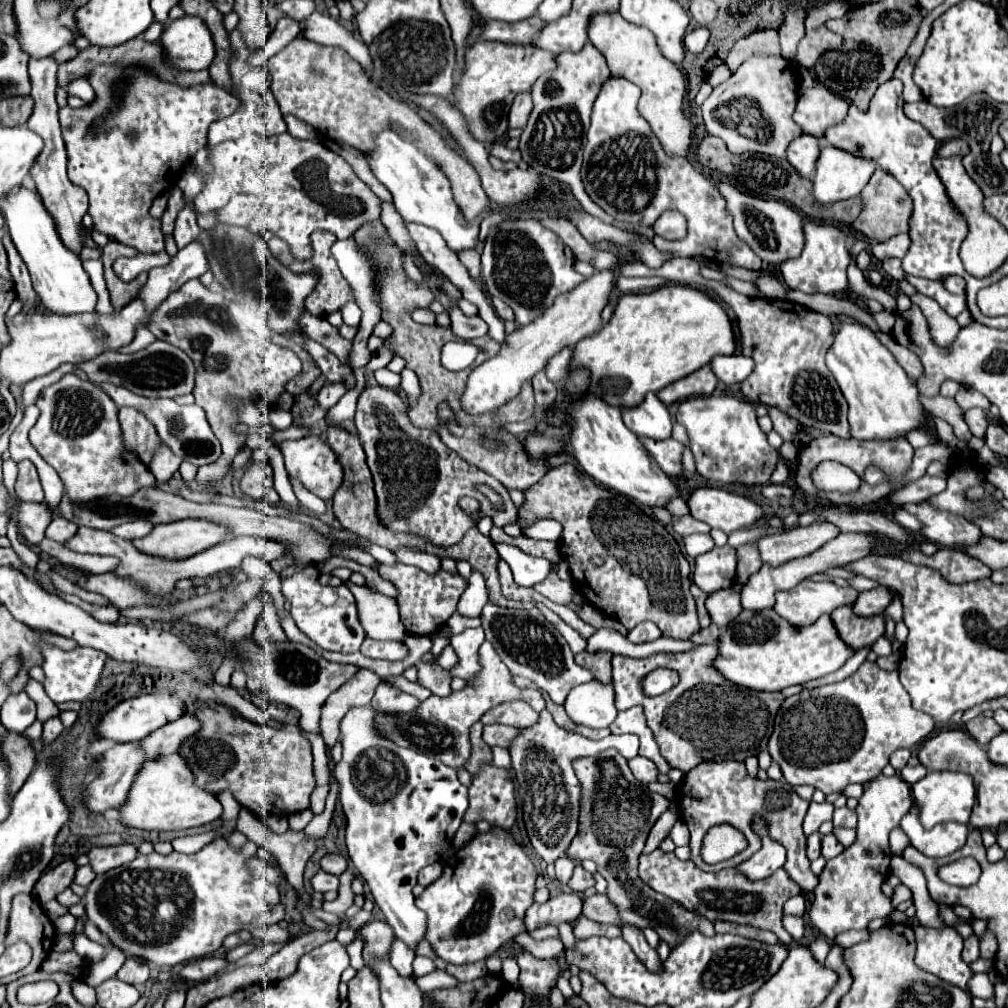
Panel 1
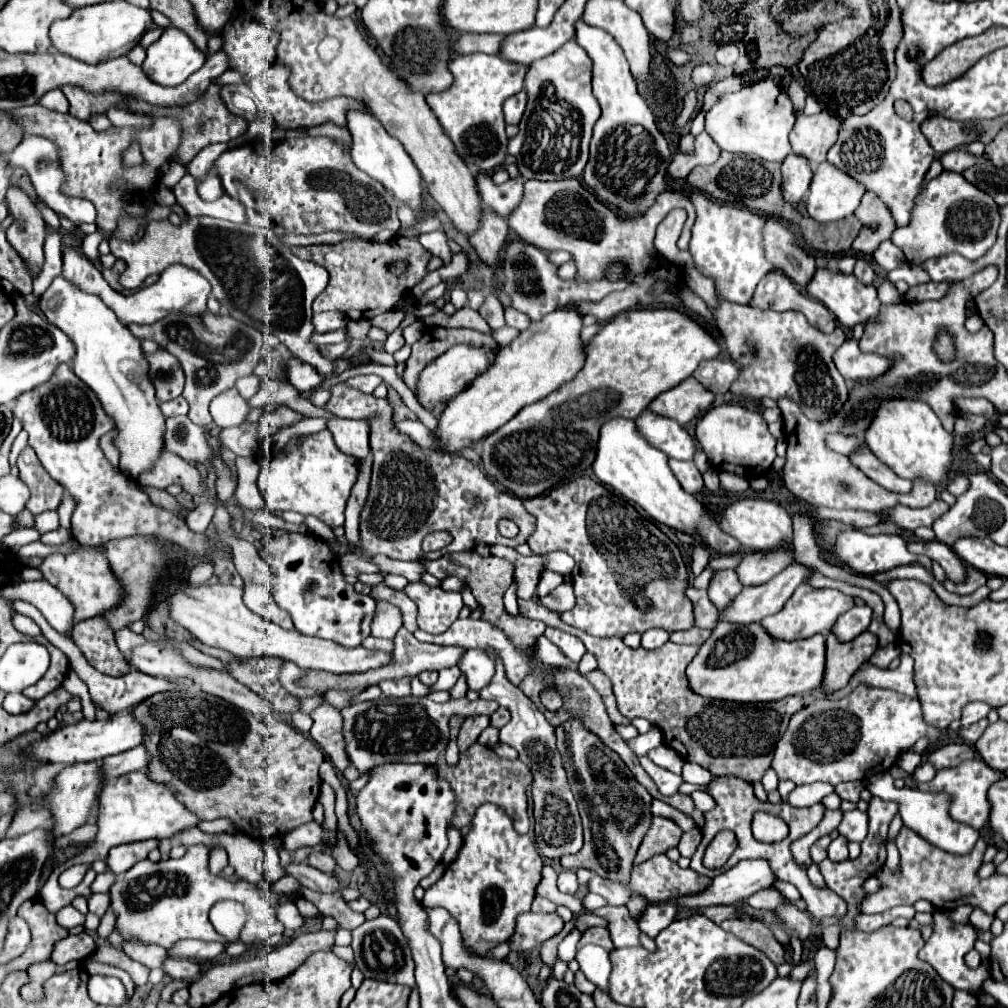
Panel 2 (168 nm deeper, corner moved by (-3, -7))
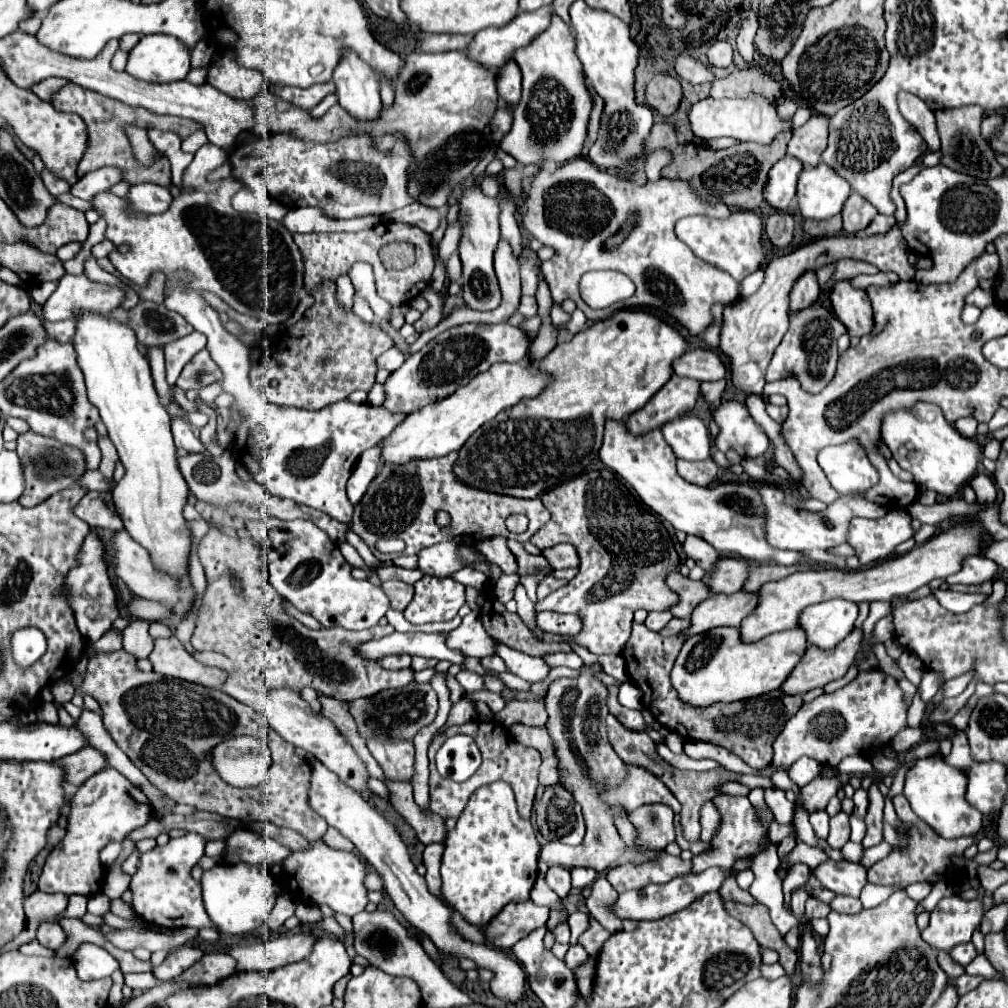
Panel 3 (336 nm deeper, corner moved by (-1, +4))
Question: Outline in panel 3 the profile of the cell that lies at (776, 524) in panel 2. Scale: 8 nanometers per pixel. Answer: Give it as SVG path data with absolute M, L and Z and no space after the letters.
M848 441L842 445L834 447L824 447L818 453L818 463L824 469L828 479L836 481L836 491L840 491L840 497L832 501L824 511L798 511L790 505L784 503L784 491L774 485L762 485L760 493L766 505L766 539L770 545L778 549L790 549L798 551L804 555L804 559L812 565L828 565L834 569L846 569L846 557L832 555L830 549L836 545L842 545L848 541L848 527L854 517L868 517L868 519L878 519L886 515L886 509L874 501L868 501L864 493L878 483L878 471L870 463L866 449L856 441Z

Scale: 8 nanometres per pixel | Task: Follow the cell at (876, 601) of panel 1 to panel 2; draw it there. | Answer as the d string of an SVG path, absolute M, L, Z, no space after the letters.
M854 606L848 612L844 612L844 616L840 616L840 620L836 622L836 628L832 628L832 632L842 642L848 642L848 640L856 638L860 632L868 630L870 622L872 622L872 608L870 606Z

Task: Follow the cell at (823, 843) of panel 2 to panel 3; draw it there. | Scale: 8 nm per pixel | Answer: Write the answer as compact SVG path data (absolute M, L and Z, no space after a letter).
M818 809L818 811L810 813L810 823L812 823L818 837L828 837L828 819L830 817L824 809Z

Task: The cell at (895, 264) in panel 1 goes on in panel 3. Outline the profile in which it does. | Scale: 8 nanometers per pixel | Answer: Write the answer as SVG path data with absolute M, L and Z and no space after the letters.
M878 213L878 215L870 221L870 225L868 225L864 231L866 231L866 235L886 233L892 225L894 225L894 217L890 217L890 215L880 215L880 213Z

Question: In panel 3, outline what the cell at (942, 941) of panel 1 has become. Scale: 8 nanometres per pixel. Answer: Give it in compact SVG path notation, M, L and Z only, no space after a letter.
M960 895L944 897L930 913L930 925L922 931L922 939L934 949L950 951L958 943L970 941L984 913L986 909L980 899L968 901Z

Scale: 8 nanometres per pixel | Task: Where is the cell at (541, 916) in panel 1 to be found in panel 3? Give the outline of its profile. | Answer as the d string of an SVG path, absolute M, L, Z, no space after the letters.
M532 901L510 903L482 927L482 933L496 949L510 949L534 929L544 927L548 921L548 911L548 907L534 905Z

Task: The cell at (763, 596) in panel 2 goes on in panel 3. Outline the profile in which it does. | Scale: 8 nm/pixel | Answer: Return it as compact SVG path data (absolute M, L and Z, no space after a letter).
M738 591L732 595L710 595L692 611L690 627L684 629L680 635L688 639L714 627L738 627L742 619L754 611L756 603L756 593Z

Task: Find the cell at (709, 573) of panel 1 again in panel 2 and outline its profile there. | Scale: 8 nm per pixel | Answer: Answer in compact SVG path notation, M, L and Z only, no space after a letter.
M704 568L702 574L692 580L692 586L698 588L698 590L706 590L710 586L710 582L712 582L712 576L714 576L714 570L712 568Z

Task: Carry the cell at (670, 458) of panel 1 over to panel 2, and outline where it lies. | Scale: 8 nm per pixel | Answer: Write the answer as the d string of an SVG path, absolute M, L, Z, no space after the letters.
M670 458L668 464L670 464L674 476L678 478L680 486L682 486L686 492L690 492L690 494L698 494L698 492L704 488L702 474L698 472L698 468L694 466L692 460L682 462L682 460L674 460L674 458Z

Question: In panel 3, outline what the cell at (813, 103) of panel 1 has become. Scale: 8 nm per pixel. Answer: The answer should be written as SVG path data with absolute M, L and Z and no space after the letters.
M812 115L806 125L794 129L788 143L788 155L804 163L804 167L816 167L820 155L828 143L828 119L822 115Z

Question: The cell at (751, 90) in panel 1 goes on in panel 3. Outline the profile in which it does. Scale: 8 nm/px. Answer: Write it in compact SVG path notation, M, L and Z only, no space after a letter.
M706 97L694 103L688 111L688 121L692 133L702 139L710 141L716 137L736 137L740 141L756 141L756 143L770 143L782 129L790 129L790 121L780 121L776 107L770 105L764 97L750 97L750 99L712 99Z

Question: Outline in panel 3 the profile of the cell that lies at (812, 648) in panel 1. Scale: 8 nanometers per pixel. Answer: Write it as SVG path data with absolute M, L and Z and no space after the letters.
M796 627L790 631L772 633L768 637L762 637L756 643L742 643L738 637L738 629L710 629L706 633L700 633L698 637L690 637L684 641L680 655L676 657L676 663L672 667L672 685L678 691L678 697L682 703L692 707L710 707L714 703L732 703L742 699L760 697L762 693L770 693L774 689L780 689L784 679L790 675L794 665L802 659L802 653L806 651L806 635Z

